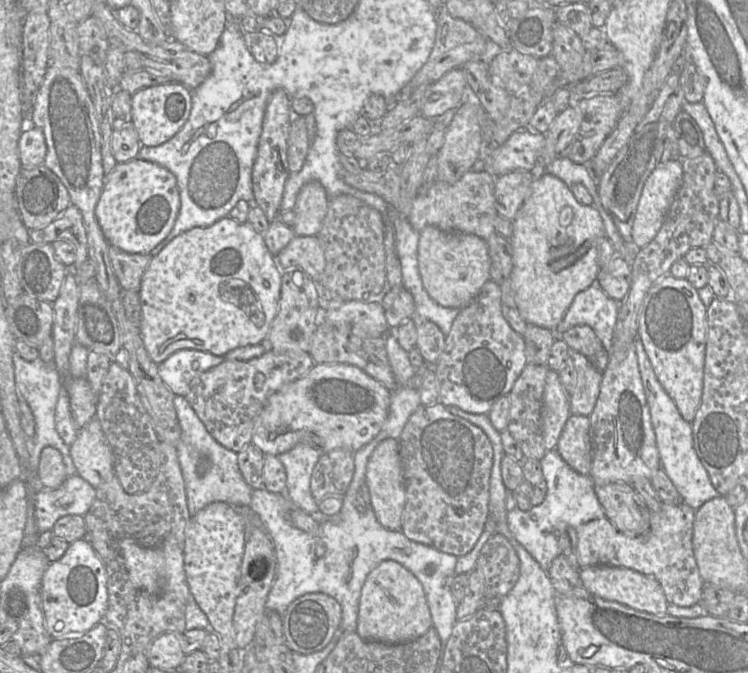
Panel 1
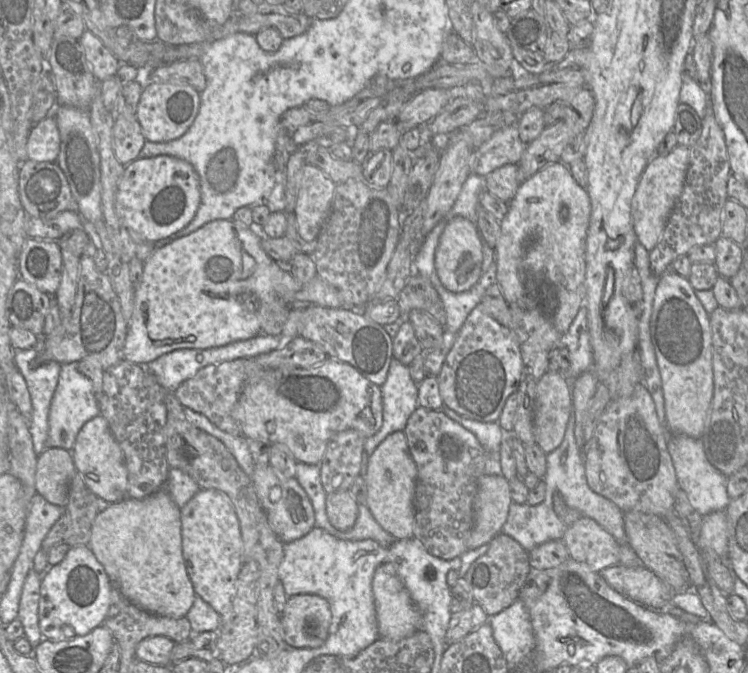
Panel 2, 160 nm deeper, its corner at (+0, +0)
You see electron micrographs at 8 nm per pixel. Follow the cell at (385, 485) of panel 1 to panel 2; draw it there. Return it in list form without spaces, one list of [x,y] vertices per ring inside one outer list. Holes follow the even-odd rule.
[[[404,431],[388,435],[367,459],[366,505],[379,525],[397,540],[414,537],[417,467]]]

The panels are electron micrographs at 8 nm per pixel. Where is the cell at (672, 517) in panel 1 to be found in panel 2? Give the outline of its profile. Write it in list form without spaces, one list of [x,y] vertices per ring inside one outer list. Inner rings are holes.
[[[580,517],[567,528],[562,540],[570,558],[587,563],[595,571],[620,562],[619,543],[592,518]]]

